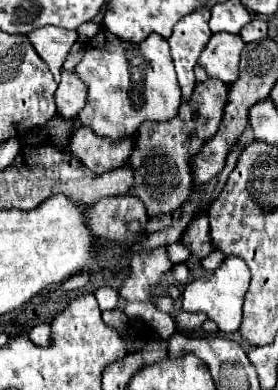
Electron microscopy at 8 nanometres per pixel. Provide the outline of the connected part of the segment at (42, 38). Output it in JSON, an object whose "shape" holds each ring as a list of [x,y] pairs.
{"shape":[[[45,26],[45,28],[37,28],[37,30],[29,32],[27,36],[29,36],[33,48],[37,50],[37,54],[45,60],[45,64],[49,66],[49,70],[53,72],[53,76],[57,80],[67,52],[71,50],[73,42],[77,40],[77,32],[61,30],[57,26]]]}

